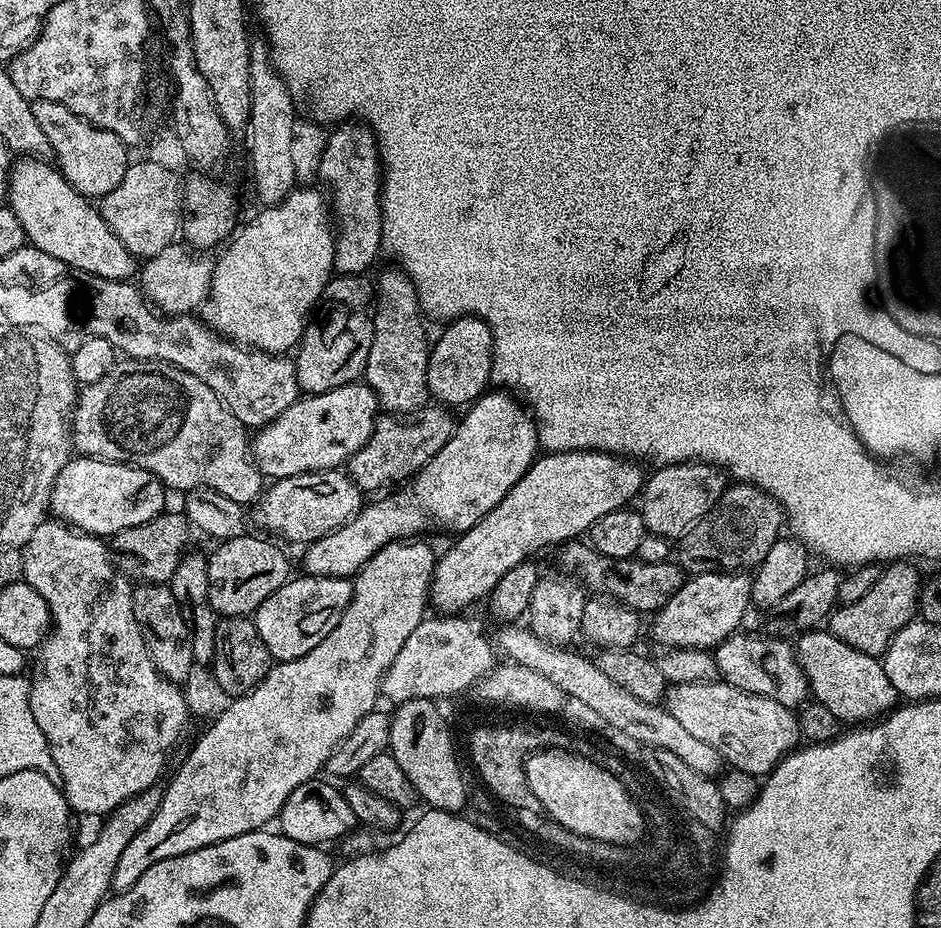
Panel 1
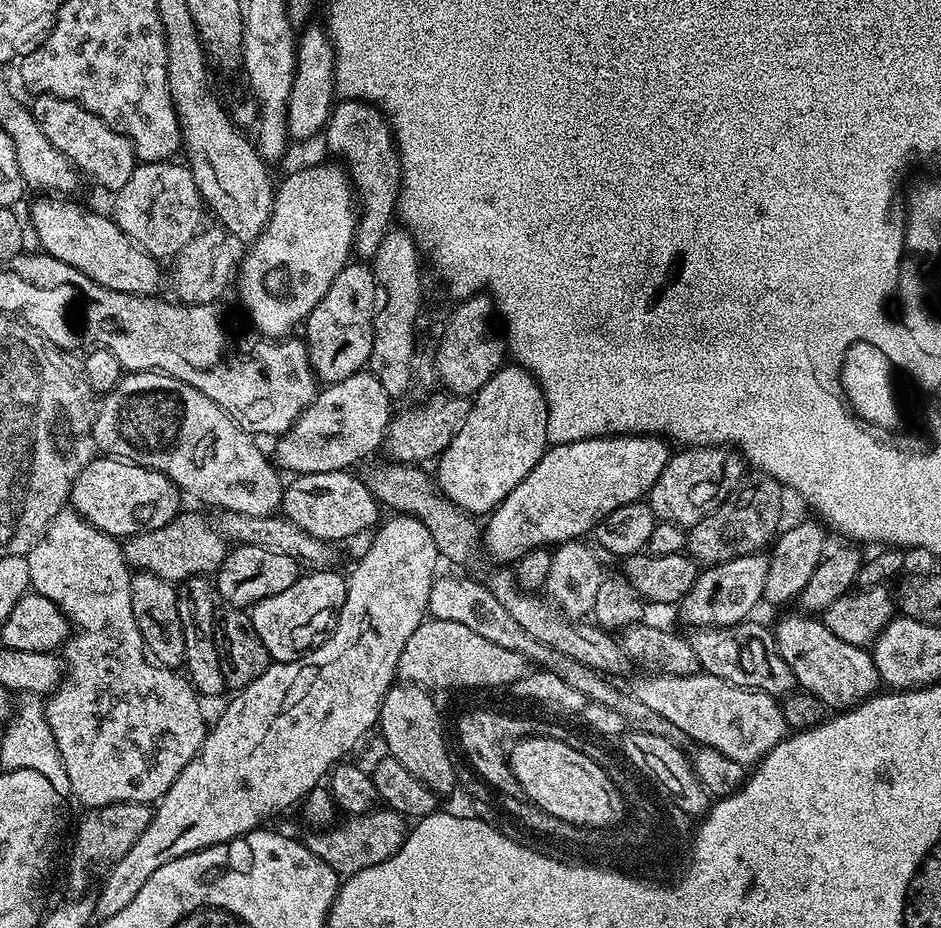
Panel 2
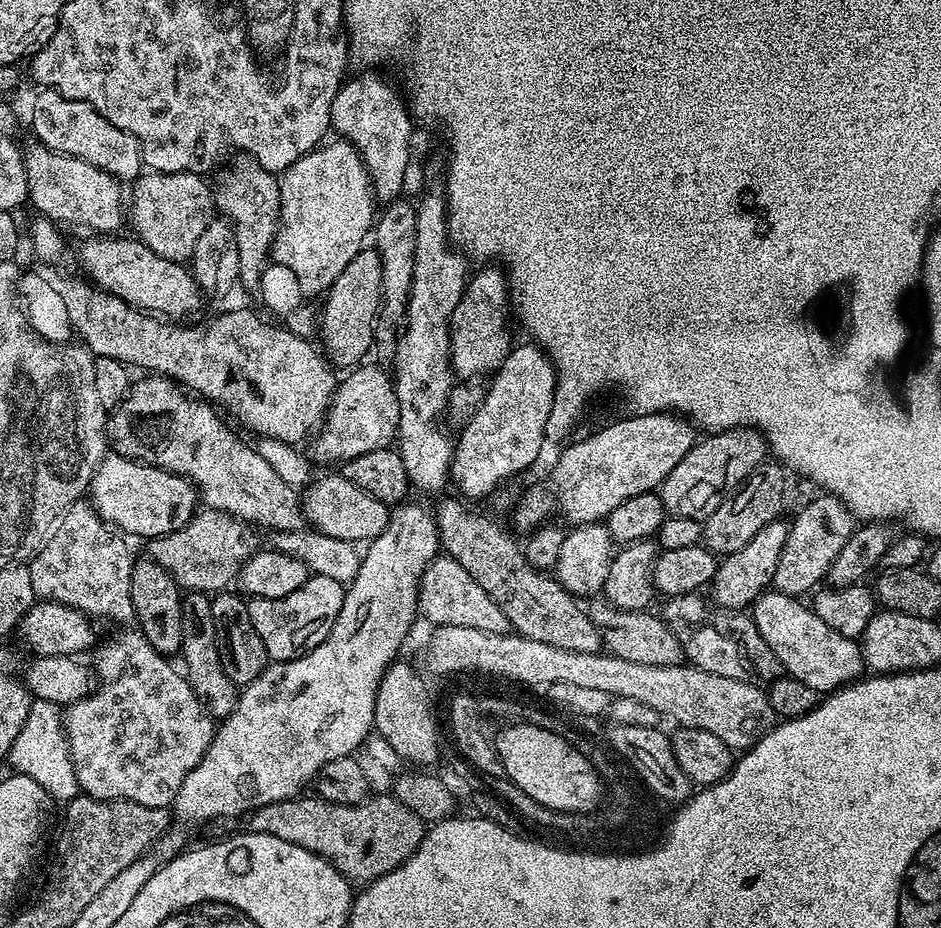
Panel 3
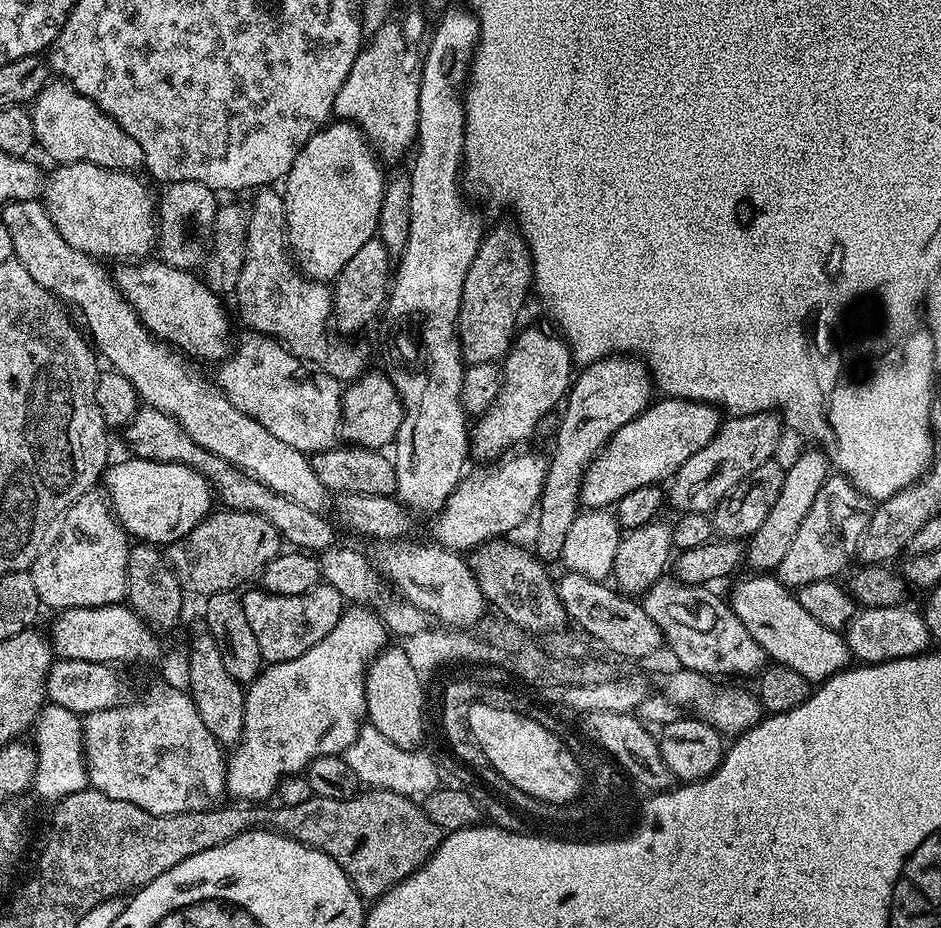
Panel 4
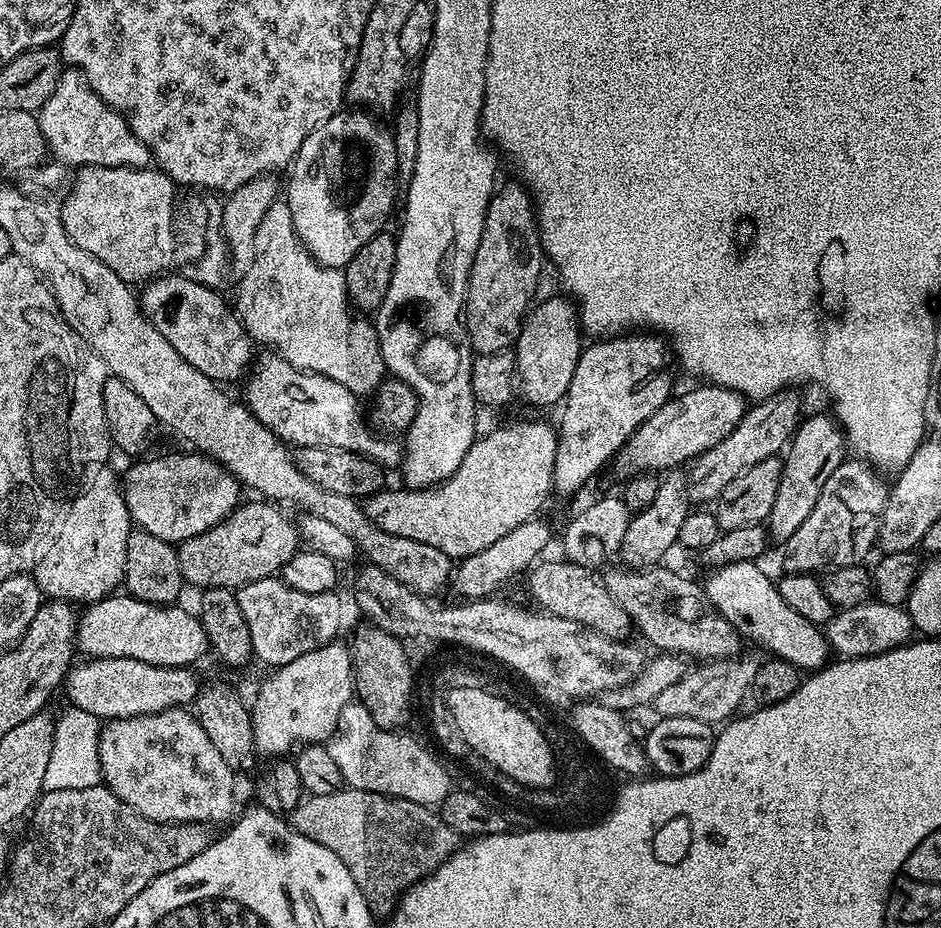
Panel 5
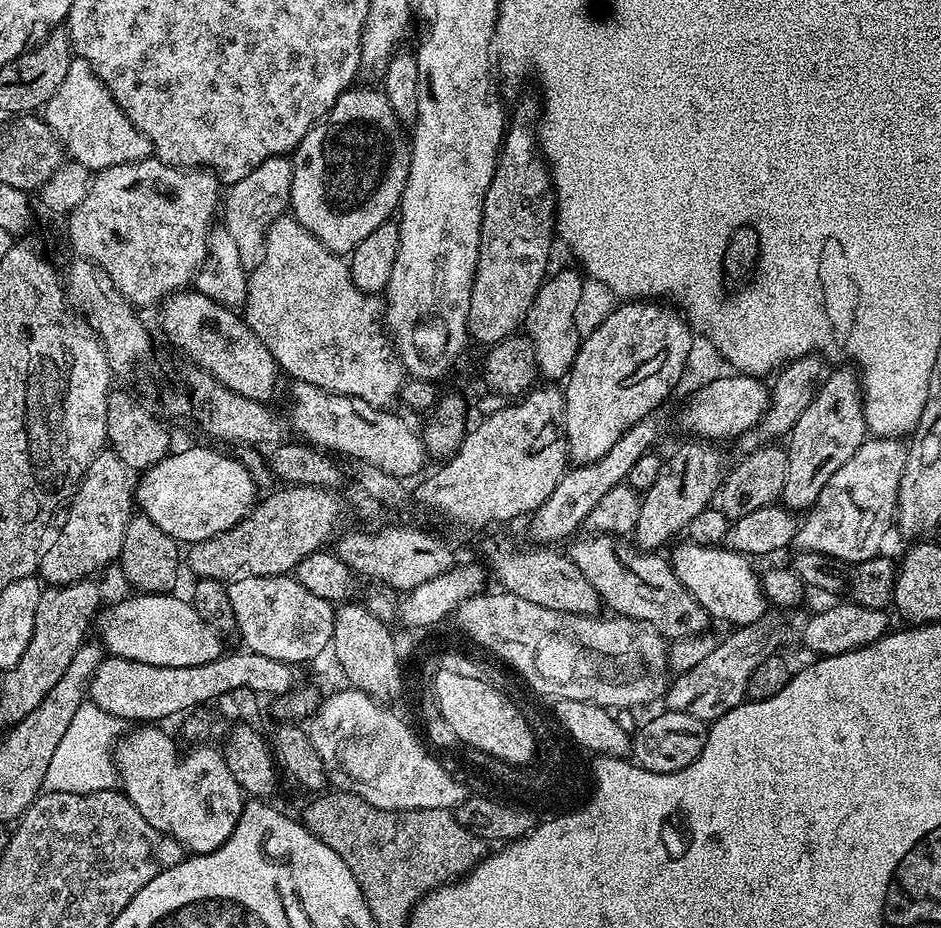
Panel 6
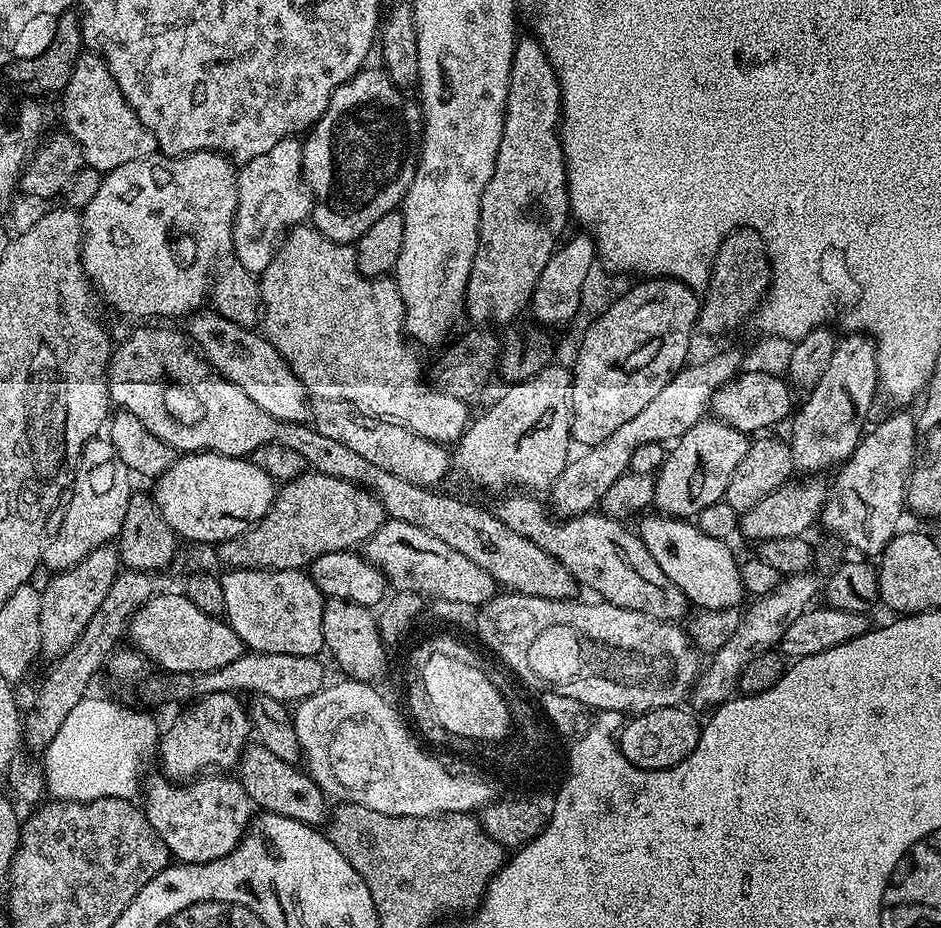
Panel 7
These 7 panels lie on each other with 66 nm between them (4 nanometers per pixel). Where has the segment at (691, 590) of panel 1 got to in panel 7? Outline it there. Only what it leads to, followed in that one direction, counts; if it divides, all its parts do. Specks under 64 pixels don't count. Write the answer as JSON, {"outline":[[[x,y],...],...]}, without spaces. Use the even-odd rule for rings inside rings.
{"outline":[[[847,333],[836,344],[834,357],[830,358],[828,369],[822,374],[818,382],[807,393],[805,402],[795,411],[791,419],[788,441],[791,446],[791,460],[793,469],[804,476],[814,476],[826,468],[838,466],[852,456],[857,448],[860,437],[863,436],[866,416],[874,402],[874,396],[879,387],[877,374],[877,352],[875,339],[867,333]]]}

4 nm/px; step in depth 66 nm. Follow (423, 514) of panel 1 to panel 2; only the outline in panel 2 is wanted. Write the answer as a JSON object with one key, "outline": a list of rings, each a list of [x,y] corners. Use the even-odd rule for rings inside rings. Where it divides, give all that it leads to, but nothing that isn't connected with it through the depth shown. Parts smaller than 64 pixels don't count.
{"outline":[[[512,362],[507,366],[501,367],[499,372],[495,372],[482,386],[476,391],[474,403],[470,414],[466,414],[466,422],[458,434],[454,434],[454,442],[446,446],[446,450],[440,453],[435,461],[434,483],[450,502],[461,508],[463,512],[469,514],[491,513],[504,501],[506,494],[518,486],[538,466],[542,454],[549,447],[548,435],[546,434],[546,398],[542,394],[539,382],[533,378],[525,368]]]}

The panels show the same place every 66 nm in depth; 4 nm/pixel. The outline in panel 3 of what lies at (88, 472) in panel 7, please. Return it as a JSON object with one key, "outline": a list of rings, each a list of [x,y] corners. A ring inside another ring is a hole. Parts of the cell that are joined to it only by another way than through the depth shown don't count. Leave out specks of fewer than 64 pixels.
{"outline":[[[87,499],[71,504],[60,516],[44,547],[27,565],[37,597],[57,600],[92,618],[101,616],[116,624],[131,625],[136,619],[130,598],[134,556],[128,553],[127,542],[96,513]]]}

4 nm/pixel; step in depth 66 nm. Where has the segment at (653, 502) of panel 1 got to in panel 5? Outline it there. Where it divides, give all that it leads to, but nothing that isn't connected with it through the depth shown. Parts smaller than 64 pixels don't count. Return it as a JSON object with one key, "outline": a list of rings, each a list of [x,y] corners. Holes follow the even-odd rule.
{"outline":[[[799,391],[776,392],[764,400],[753,403],[745,411],[742,422],[738,422],[738,426],[734,426],[734,430],[730,434],[726,434],[726,438],[722,438],[722,442],[718,442],[717,446],[711,447],[710,450],[696,457],[689,467],[686,484],[691,501],[695,503],[706,500],[715,501],[722,490],[726,486],[730,486],[730,482],[734,482],[734,478],[738,478],[738,474],[750,470],[750,466],[754,466],[766,458],[780,456],[785,451],[786,445],[802,420],[800,396],[796,392]]]}

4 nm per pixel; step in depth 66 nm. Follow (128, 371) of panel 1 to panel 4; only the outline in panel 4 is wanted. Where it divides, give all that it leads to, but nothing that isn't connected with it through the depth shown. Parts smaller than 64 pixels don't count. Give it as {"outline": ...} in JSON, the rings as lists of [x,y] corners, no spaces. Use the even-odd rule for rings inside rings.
{"outline":[[[141,406],[132,415],[132,420],[126,425],[128,432],[128,444],[133,448],[135,455],[142,460],[154,462],[170,462],[171,464],[185,464],[194,470],[201,472],[212,485],[219,503],[224,508],[233,508],[243,512],[256,512],[266,518],[280,532],[285,541],[288,540],[293,549],[303,550],[309,554],[319,554],[326,548],[333,547],[338,537],[332,529],[332,524],[327,515],[306,510],[306,506],[298,506],[290,498],[270,490],[262,482],[243,472],[241,468],[235,468],[230,462],[218,458],[207,452],[187,430],[181,426],[170,414],[151,406]]]}

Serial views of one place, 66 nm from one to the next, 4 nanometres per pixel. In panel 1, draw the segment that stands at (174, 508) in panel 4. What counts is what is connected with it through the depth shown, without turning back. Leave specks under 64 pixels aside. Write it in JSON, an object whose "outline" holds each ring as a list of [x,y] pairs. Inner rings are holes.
{"outline":[[[77,455],[58,474],[52,487],[50,512],[55,519],[91,536],[111,538],[130,526],[142,526],[165,511],[164,495],[166,489],[150,470],[134,468],[131,464],[115,464],[113,460],[96,460],[93,456]]]}

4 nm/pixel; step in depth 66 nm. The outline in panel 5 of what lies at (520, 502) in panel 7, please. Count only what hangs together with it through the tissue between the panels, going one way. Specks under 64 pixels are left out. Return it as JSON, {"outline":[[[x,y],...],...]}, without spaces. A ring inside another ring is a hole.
{"outline":[[[653,566],[643,571],[623,570],[624,572],[612,572],[603,577],[608,592],[614,602],[626,610],[635,631],[641,632],[656,650],[674,652],[696,662],[737,655],[742,638],[726,618],[718,614],[703,587],[664,567]]]}

